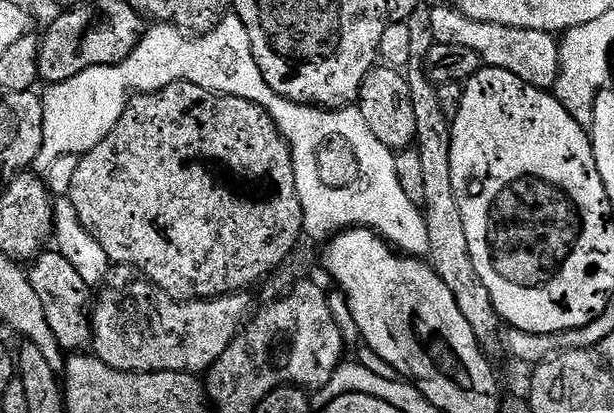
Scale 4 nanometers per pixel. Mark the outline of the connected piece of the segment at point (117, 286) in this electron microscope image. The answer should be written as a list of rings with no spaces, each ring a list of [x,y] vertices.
[[[128,265],[110,270],[91,307],[91,351],[116,371],[178,371],[200,376],[250,318],[248,294],[217,299],[173,299],[140,271]]]

